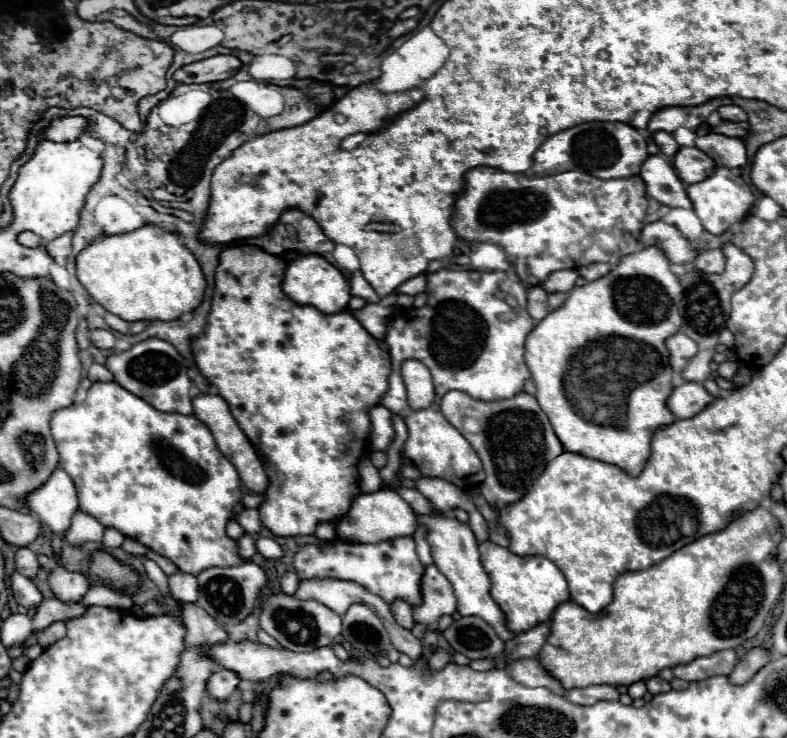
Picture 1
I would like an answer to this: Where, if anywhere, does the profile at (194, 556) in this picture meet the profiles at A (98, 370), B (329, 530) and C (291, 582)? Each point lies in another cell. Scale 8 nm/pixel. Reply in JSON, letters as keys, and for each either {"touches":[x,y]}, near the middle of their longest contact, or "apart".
{"A":{"touches":[102,381]},"B":"apart","C":"apart"}

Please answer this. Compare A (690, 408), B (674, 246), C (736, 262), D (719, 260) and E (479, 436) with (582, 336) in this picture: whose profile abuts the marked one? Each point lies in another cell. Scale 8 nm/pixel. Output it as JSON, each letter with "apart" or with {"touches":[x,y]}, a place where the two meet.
{"A":{"touches":[667,403]},"B":{"touches":[661,251]},"C":{"touches":[681,301]},"D":"apart","E":{"touches":[549,422]}}

